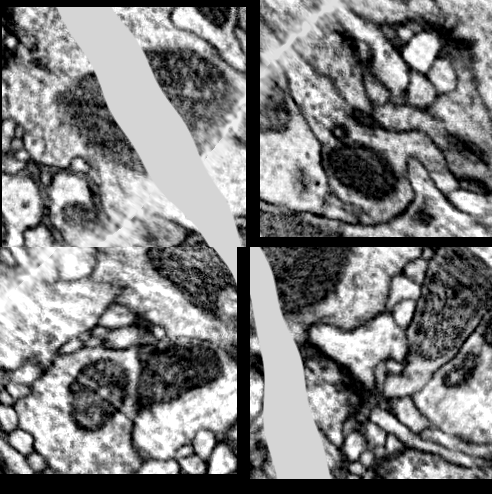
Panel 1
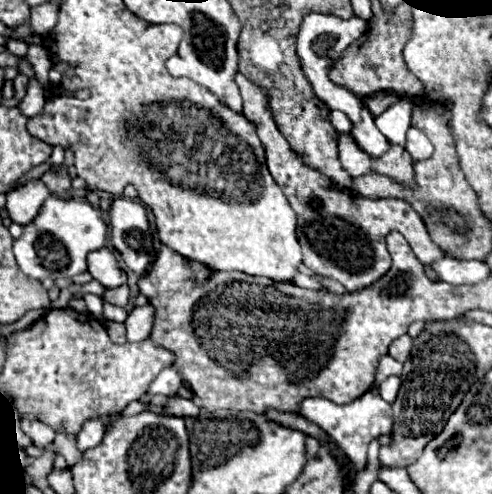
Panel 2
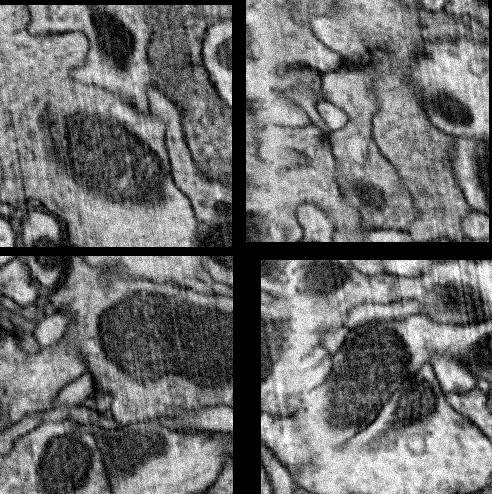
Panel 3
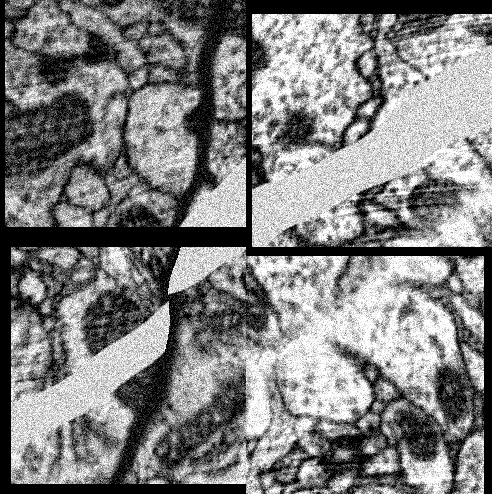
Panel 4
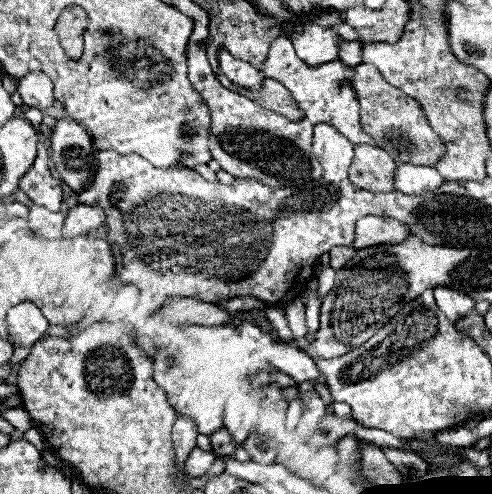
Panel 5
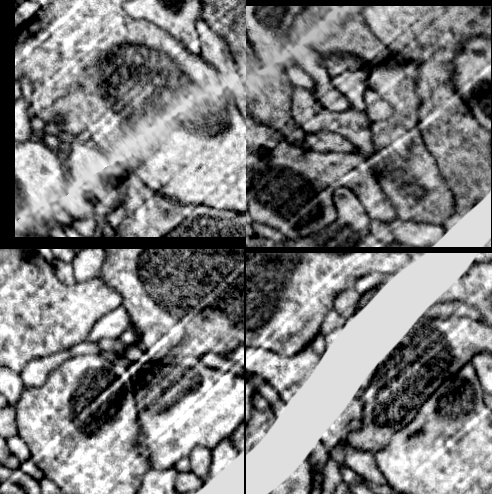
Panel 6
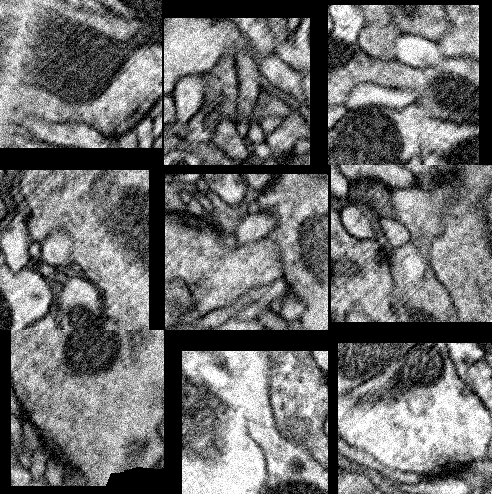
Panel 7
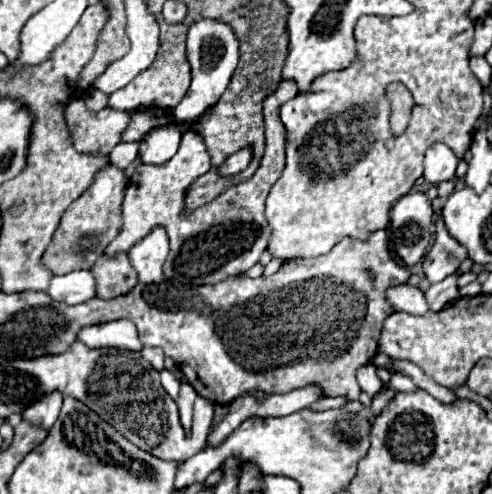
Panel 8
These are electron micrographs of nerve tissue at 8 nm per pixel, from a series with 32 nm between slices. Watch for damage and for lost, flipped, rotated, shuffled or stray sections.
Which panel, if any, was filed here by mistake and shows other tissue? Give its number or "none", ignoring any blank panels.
4

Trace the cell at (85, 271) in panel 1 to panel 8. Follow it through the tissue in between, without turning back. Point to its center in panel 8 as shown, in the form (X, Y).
(404, 298)

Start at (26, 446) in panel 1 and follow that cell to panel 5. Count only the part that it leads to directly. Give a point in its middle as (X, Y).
(21, 419)

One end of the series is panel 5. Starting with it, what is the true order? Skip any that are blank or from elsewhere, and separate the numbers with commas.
5, 8, 7, 3, 6, 2, 1

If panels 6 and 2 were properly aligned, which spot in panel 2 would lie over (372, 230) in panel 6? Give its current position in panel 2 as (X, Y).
(425, 273)

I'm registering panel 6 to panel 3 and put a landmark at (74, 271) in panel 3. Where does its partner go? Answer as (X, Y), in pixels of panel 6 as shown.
(135, 192)

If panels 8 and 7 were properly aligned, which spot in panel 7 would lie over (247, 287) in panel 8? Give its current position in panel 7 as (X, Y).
(93, 16)

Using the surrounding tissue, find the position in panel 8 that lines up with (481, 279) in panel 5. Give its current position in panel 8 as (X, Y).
(15, 393)

